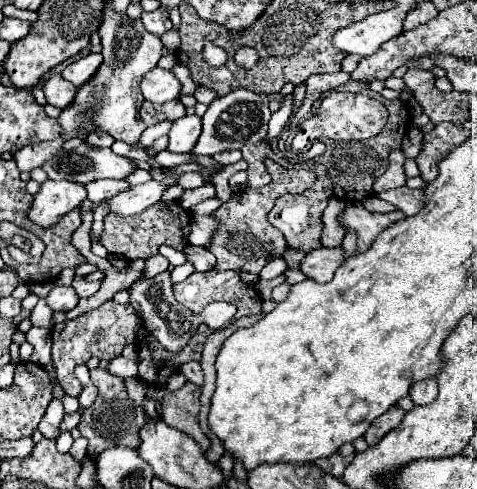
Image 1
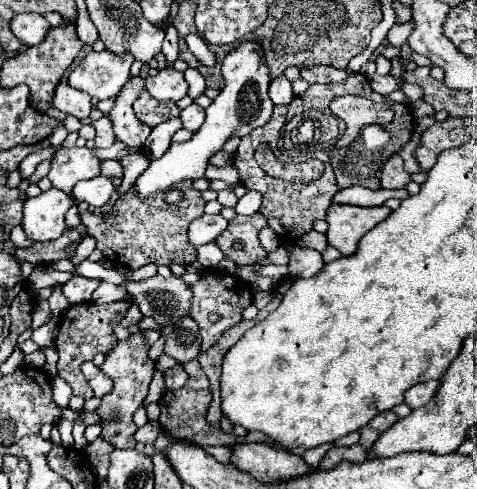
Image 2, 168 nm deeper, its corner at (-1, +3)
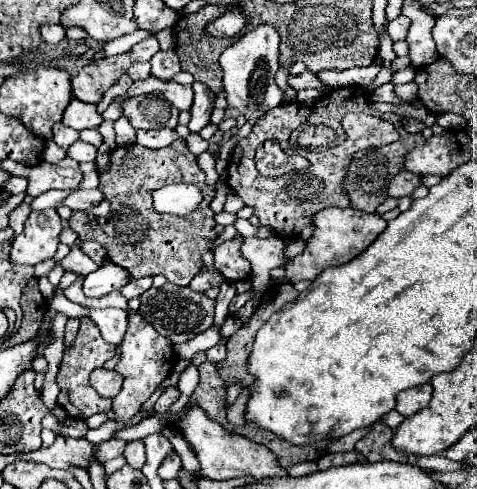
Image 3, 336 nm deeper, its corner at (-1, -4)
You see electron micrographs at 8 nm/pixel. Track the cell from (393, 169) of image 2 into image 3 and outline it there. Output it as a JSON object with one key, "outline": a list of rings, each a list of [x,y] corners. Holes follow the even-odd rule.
{"outline":[[[403,169],[403,171],[399,171],[399,173],[395,175],[395,179],[391,179],[391,183],[389,183],[389,187],[387,187],[387,193],[389,193],[391,197],[397,197],[397,199],[399,199],[399,197],[403,197],[403,195],[411,195],[417,185],[421,185],[421,177]]]}

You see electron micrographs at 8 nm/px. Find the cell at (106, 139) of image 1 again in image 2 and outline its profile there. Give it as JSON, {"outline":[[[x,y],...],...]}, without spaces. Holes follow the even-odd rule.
{"outline":[[[89,52],[81,64],[77,64],[67,82],[87,92],[93,100],[105,100],[115,96],[123,84],[129,80],[129,68],[135,62],[131,54],[115,54],[115,52]]]}

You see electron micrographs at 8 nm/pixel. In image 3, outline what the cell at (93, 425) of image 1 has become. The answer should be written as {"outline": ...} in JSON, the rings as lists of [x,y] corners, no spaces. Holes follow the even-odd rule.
{"outline":[[[141,315],[129,317],[129,327],[119,345],[119,353],[121,361],[115,365],[115,371],[123,375],[123,389],[113,399],[113,411],[115,411],[115,421],[127,421],[153,395],[155,385],[159,385],[169,375],[169,371],[175,365],[175,355],[171,351],[171,343],[163,339]]]}

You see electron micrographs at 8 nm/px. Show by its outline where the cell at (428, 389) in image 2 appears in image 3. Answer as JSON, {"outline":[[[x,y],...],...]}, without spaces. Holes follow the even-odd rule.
{"outline":[[[423,385],[423,387],[413,387],[413,389],[407,389],[407,391],[401,391],[397,395],[397,411],[403,415],[403,417],[411,417],[415,415],[417,411],[421,411],[423,407],[429,405],[431,401],[431,385]]]}

